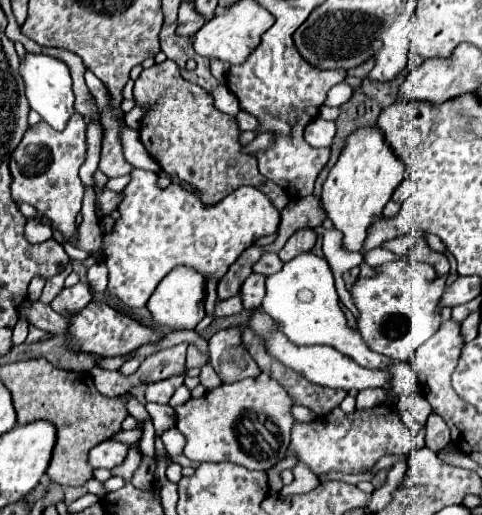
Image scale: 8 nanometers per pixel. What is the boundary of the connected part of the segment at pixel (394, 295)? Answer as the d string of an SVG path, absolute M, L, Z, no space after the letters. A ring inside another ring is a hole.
M408 258L382 264L376 270L376 276L356 280L352 288L352 300L360 310L356 328L360 330L366 346L374 352L390 356L392 360L408 360L408 356L414 356L416 348L434 336L440 326L438 304L426 298L428 292L432 292L432 282L428 282Z

